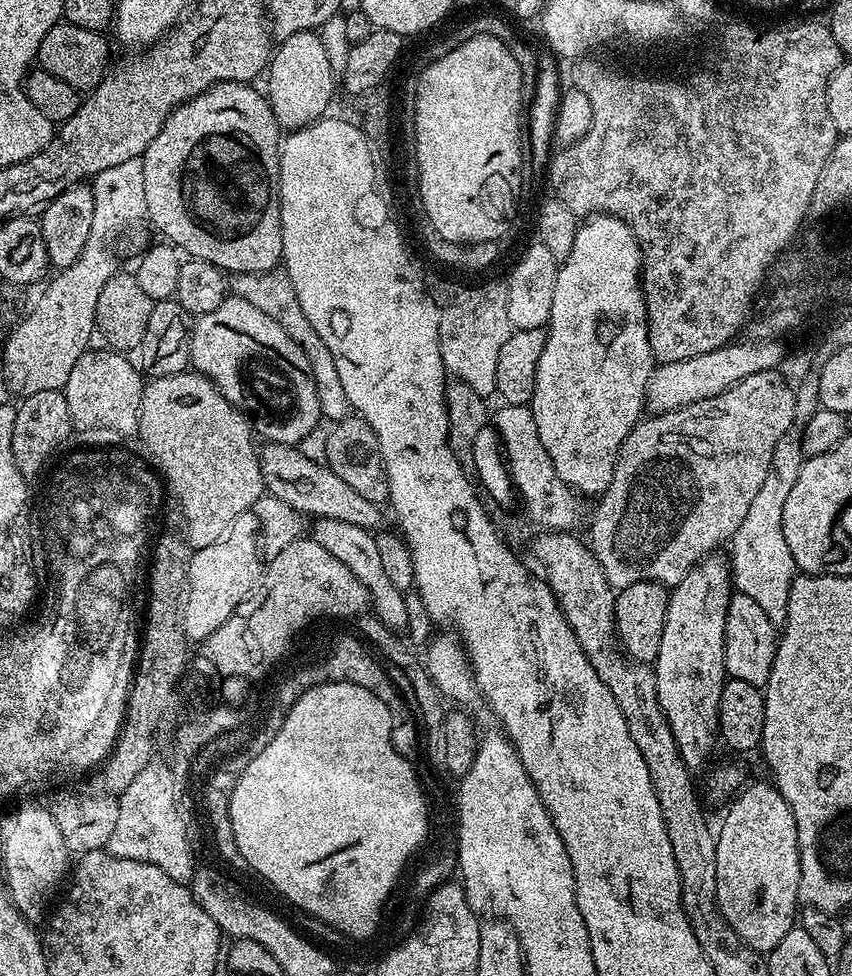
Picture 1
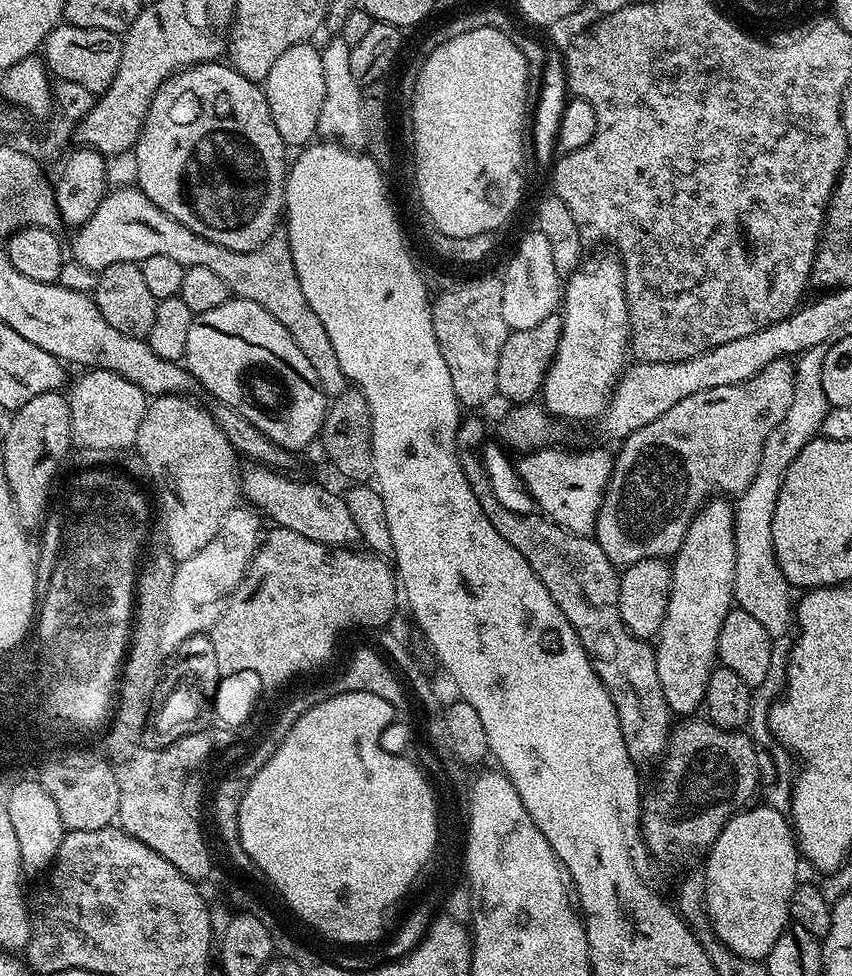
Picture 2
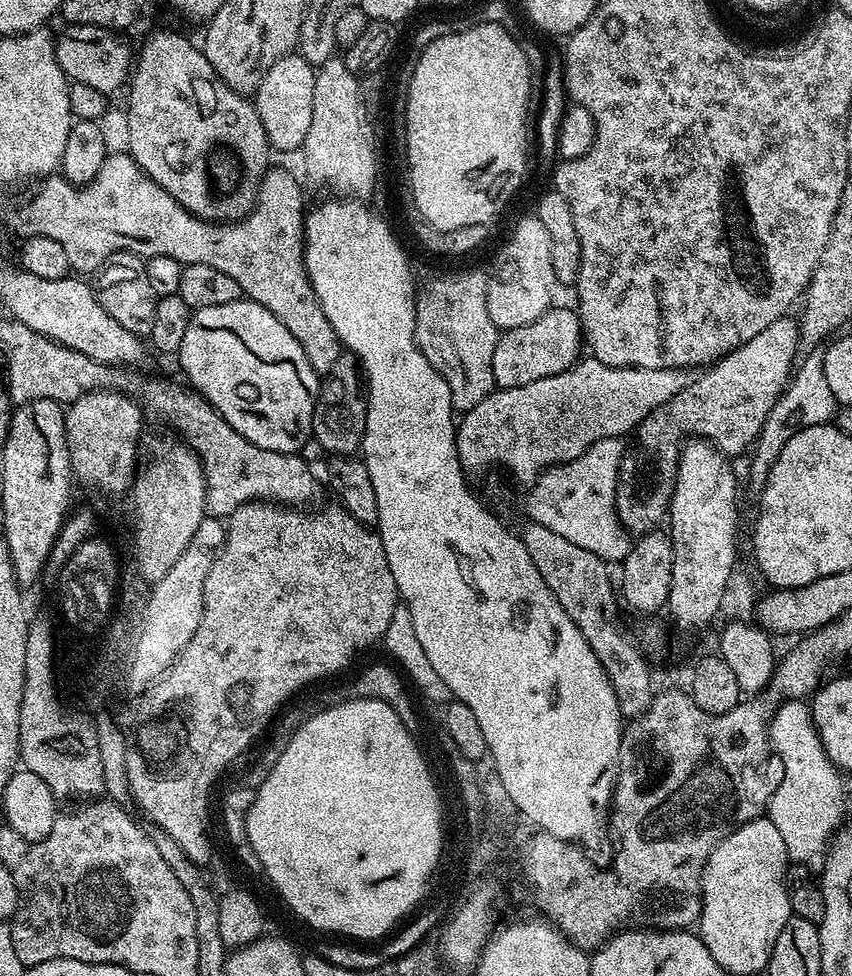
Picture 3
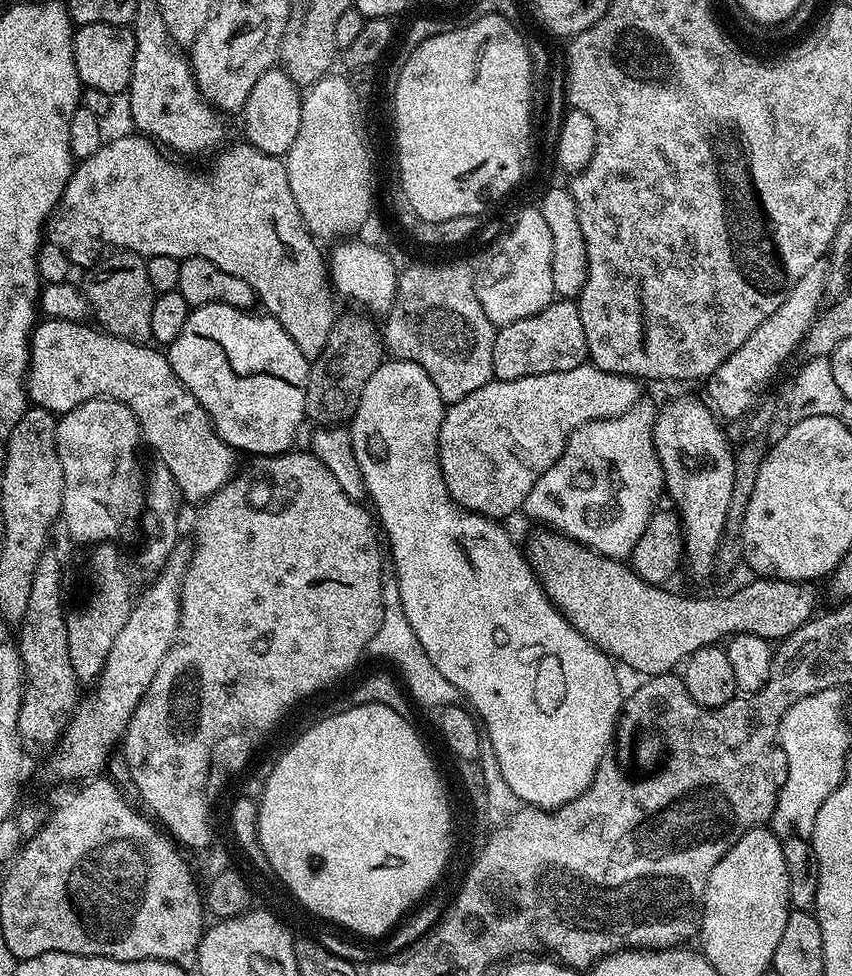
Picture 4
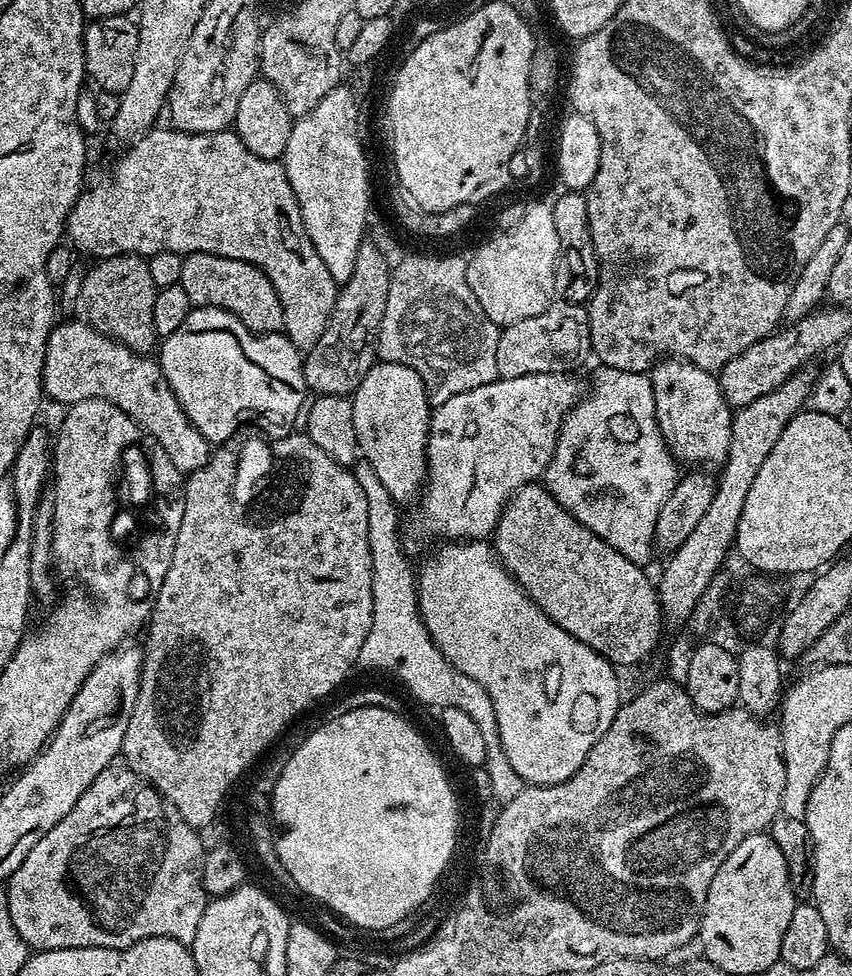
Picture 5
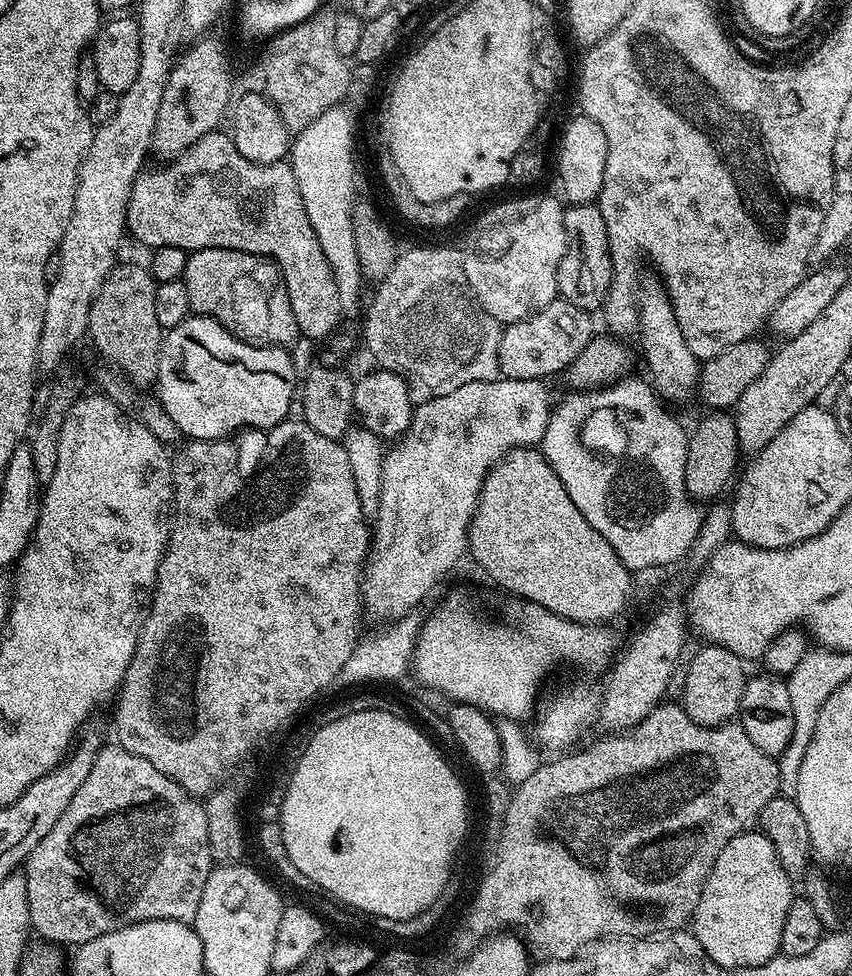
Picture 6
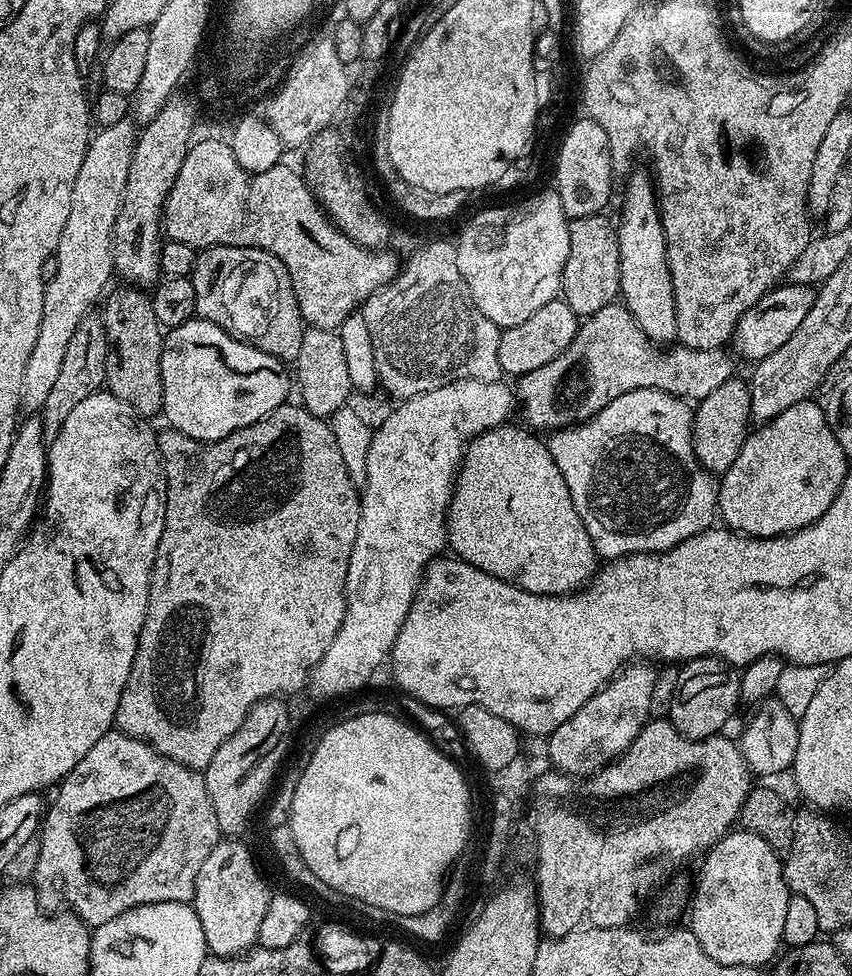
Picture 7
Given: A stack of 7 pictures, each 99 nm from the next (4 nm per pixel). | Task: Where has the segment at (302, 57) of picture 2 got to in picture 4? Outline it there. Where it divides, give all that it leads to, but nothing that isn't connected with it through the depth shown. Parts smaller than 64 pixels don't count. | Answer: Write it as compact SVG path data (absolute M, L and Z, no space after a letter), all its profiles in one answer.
M273 66L254 82L250 98L246 98L242 109L244 116L243 139L262 154L287 157L294 138L298 138L298 126L302 122L302 88L288 77L283 67Z

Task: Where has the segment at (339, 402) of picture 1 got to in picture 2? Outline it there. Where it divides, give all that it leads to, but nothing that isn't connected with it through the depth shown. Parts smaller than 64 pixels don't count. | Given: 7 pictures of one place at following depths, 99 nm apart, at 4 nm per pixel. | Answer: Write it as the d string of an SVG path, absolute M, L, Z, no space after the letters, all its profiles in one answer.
M136 186L117 187L109 191L98 210L94 210L86 223L79 225L77 232L80 233L72 240L72 252L70 248L71 259L93 274L99 274L111 264L135 264L154 254L174 258L174 262L182 262L184 268L206 266L206 270L214 270L214 274L226 282L233 297L258 302L262 310L286 326L286 334L294 338L298 350L306 354L314 374L318 374L318 386L322 386L325 396L335 398L349 391L350 382L342 366L338 366L338 354L334 354L330 334L326 334L326 326L322 326L318 314L310 310L310 302L306 302L306 294L302 294L302 286L298 286L298 274L294 270L287 235L272 235L266 243L258 246L258 250L226 250L226 246L218 246L186 230L182 222L174 222L170 214L158 210L158 206L154 206L154 202L150 202L150 198L146 198L146 194Z

